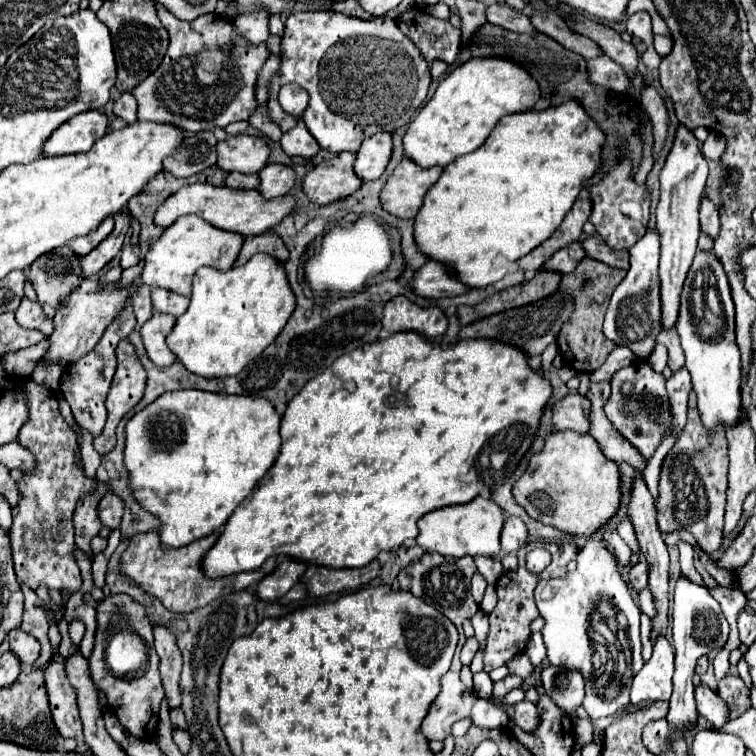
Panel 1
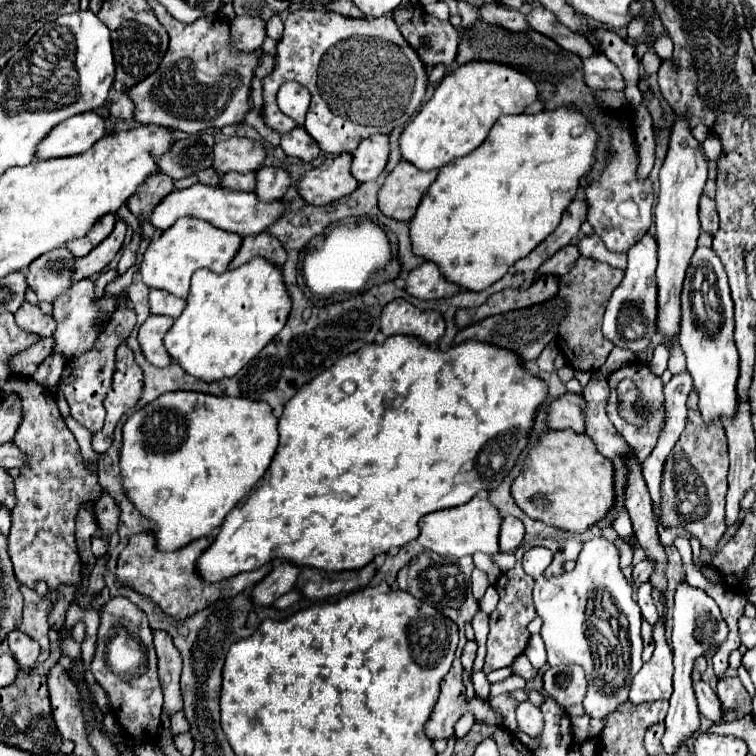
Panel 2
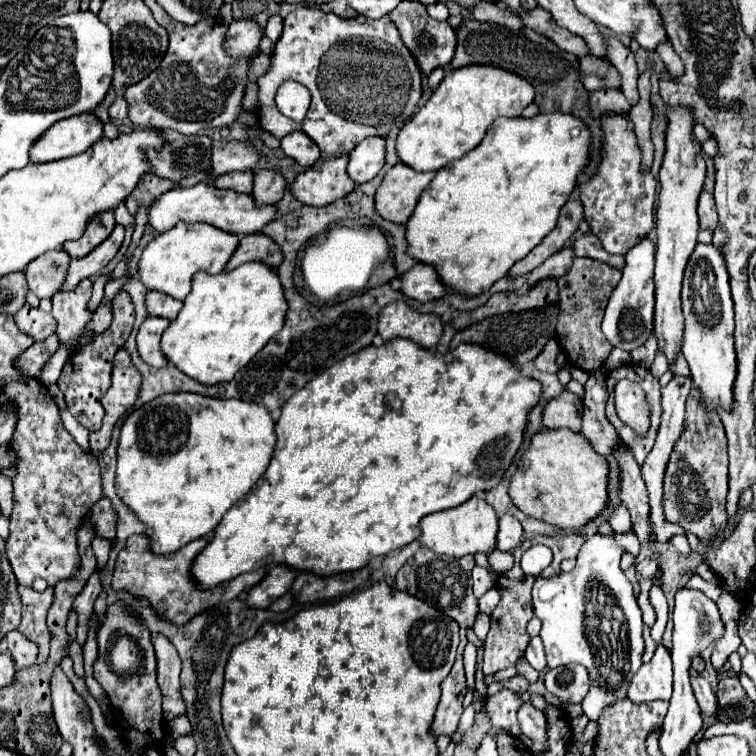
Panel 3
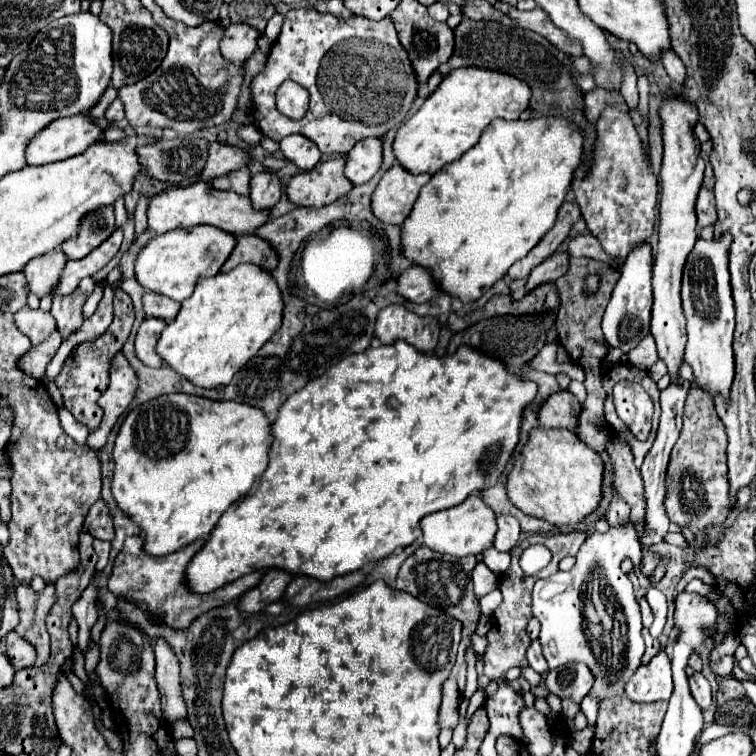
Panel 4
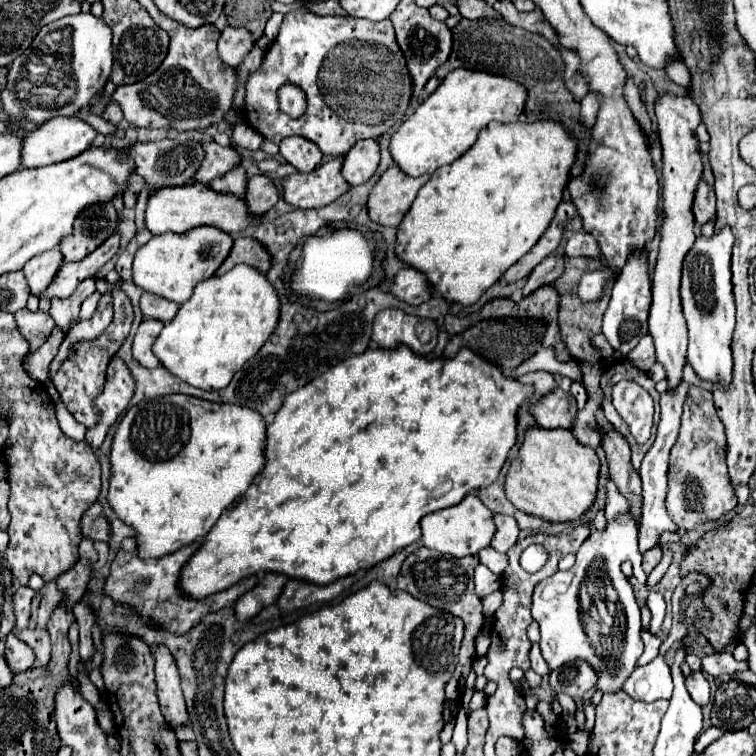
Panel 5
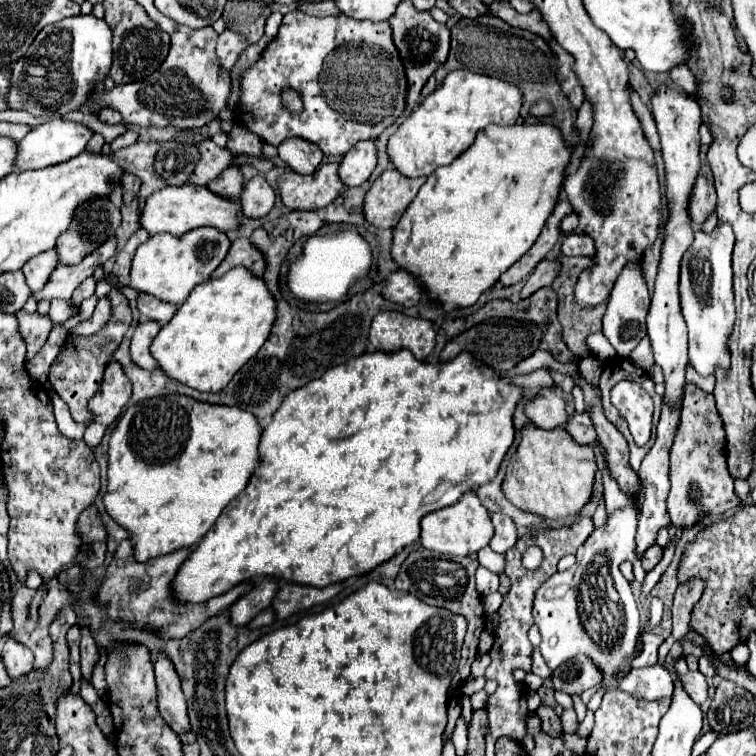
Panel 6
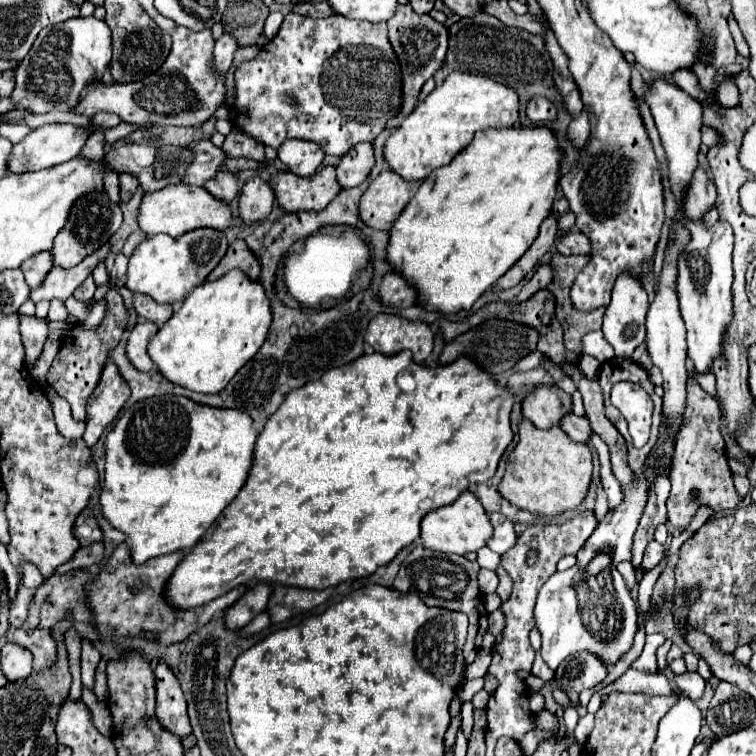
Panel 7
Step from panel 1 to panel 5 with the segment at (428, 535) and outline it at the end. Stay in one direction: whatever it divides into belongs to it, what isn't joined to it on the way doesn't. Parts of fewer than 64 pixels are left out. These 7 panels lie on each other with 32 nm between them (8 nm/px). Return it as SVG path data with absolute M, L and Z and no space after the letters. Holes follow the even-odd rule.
M470 492L460 504L432 512L422 518L422 544L430 550L438 550L442 554L458 558L468 554L478 554L482 548L490 546L494 532L496 526L492 520L492 512L482 504L482 500L474 492Z

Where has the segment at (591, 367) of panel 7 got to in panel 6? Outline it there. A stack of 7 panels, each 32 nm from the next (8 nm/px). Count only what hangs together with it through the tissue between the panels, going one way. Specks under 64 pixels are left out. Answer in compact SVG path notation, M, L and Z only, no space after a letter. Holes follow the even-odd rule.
M588 356L588 358L580 360L580 362L578 362L578 370L580 370L580 374L582 374L588 382L592 382L592 384L596 384L598 378L600 378L600 362L598 362L594 356Z

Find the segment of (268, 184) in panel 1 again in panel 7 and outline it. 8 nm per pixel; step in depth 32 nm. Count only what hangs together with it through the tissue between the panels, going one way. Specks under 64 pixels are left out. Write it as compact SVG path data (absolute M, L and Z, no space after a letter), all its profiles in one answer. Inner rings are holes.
M260 176L248 178L242 186L238 200L238 220L242 222L240 226L252 226L254 222L268 218L272 206L274 206L272 188Z

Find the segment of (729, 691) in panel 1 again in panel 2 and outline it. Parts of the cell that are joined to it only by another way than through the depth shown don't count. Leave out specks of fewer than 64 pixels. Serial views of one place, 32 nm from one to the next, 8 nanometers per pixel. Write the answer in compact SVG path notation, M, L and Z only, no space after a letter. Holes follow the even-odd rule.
M722 676L716 688L720 702L724 704L724 722L744 718L752 712L752 698L736 676Z

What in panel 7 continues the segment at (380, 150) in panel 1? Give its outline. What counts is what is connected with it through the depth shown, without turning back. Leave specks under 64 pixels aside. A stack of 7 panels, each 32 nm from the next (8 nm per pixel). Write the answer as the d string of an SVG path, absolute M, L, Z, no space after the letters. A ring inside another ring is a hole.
M356 144L356 148L348 150L340 164L336 166L336 180L342 184L342 188L354 188L366 180L374 166L374 154L372 144Z

